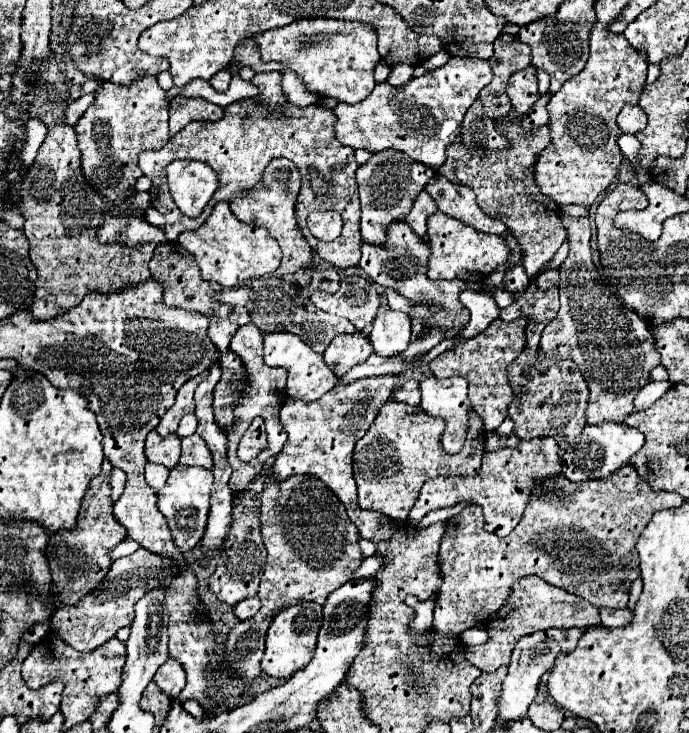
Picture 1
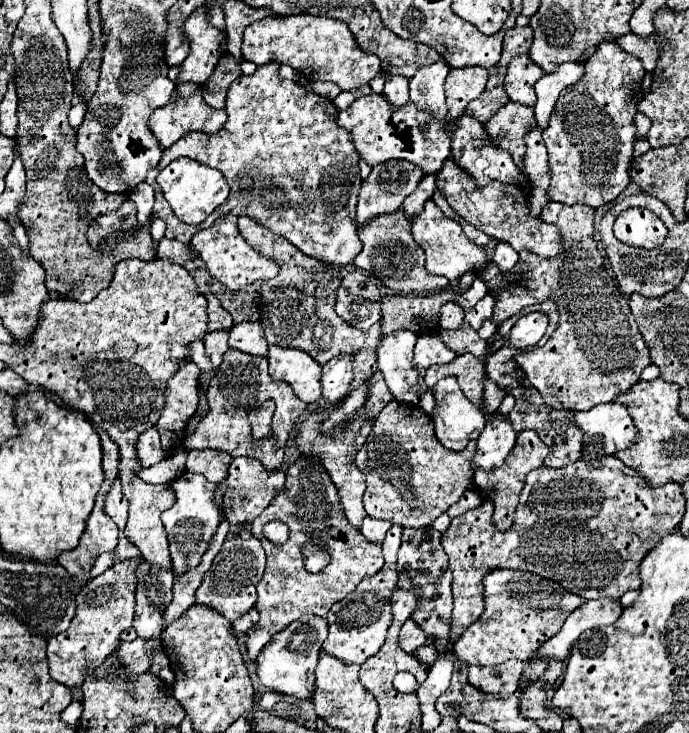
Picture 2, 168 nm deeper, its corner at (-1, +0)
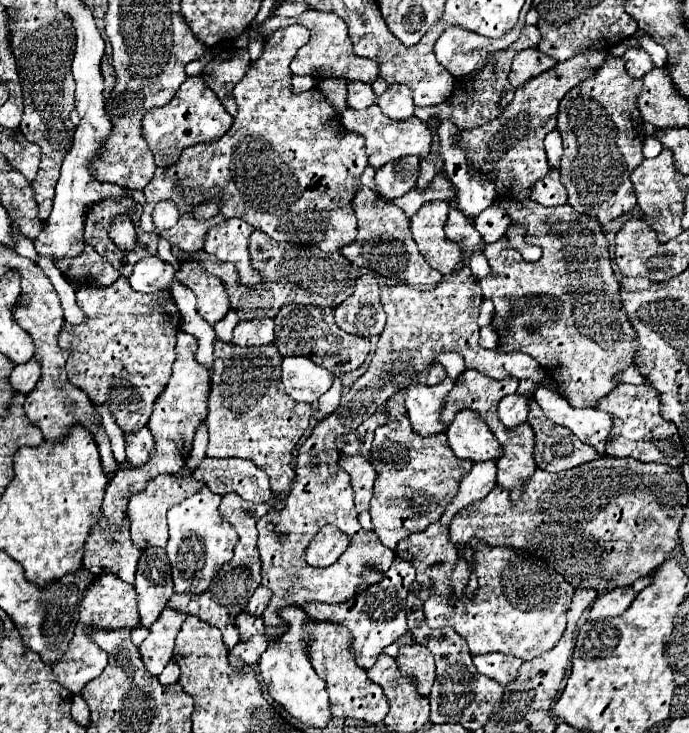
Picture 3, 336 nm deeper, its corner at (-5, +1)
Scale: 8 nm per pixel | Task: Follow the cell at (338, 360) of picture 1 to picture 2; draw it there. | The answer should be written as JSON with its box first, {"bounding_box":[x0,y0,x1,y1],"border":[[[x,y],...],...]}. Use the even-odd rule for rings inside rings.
{"bounding_box":[321,353,353,403],"border":[[[341,353],[341,357],[335,357],[333,361],[327,361],[323,365],[323,379],[321,389],[323,397],[329,403],[337,403],[349,393],[353,381],[353,357],[349,353]]]}

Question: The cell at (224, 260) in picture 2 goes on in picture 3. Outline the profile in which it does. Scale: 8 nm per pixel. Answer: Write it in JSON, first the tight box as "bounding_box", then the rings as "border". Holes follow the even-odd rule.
{"bounding_box":[205,218,255,276],"border":[[[231,218],[207,232],[205,252],[215,254],[219,260],[239,266],[241,276],[251,276],[251,258],[247,250],[247,238],[255,228],[243,220]]]}

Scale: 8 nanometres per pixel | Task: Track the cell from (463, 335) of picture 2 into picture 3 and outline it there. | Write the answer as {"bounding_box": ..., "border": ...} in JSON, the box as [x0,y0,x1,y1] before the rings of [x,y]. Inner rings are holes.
{"bounding_box":[259,264,545,640],"border":[[[465,264],[461,270],[449,274],[443,278],[443,282],[439,282],[433,290],[417,290],[411,286],[383,286],[379,292],[379,300],[383,304],[383,310],[387,312],[387,324],[383,334],[379,336],[375,354],[369,362],[367,372],[351,386],[351,390],[341,398],[339,408],[325,420],[317,422],[317,426],[313,428],[311,436],[305,440],[305,444],[299,448],[297,454],[297,480],[291,486],[291,494],[285,500],[285,508],[281,512],[269,512],[265,514],[259,524],[259,552],[261,552],[261,562],[263,562],[263,586],[269,588],[273,592],[271,602],[267,606],[267,610],[263,612],[265,618],[265,628],[267,628],[267,638],[269,640],[277,640],[287,632],[287,622],[279,618],[279,608],[285,606],[301,606],[309,600],[319,600],[325,604],[339,604],[339,602],[347,602],[349,598],[353,598],[357,586],[363,582],[361,574],[365,568],[375,568],[379,572],[387,572],[391,562],[395,560],[395,552],[385,548],[381,544],[381,540],[373,534],[361,528],[359,520],[357,520],[357,510],[353,504],[353,490],[351,490],[351,482],[345,470],[339,468],[339,454],[337,454],[337,446],[335,446],[335,438],[355,430],[359,424],[363,424],[371,414],[375,414],[375,410],[379,406],[383,406],[395,392],[405,390],[405,384],[409,384],[409,376],[419,376],[421,372],[429,370],[431,364],[435,362],[435,356],[441,352],[457,352],[465,358],[465,368],[475,368],[481,374],[495,378],[495,380],[505,380],[505,378],[533,378],[535,384],[543,384],[545,374],[539,370],[539,364],[535,358],[521,354],[521,352],[497,352],[497,350],[485,350],[479,344],[479,326],[477,326],[477,316],[479,316],[479,306],[483,302],[481,296],[481,286],[479,280],[471,274],[471,268]],[[267,522],[273,522],[277,528],[273,532],[269,532],[265,528]],[[325,524],[335,524],[337,528],[341,528],[341,532],[351,536],[351,546],[349,550],[341,556],[341,560],[337,560],[335,564],[331,564],[329,568],[313,568],[307,564],[305,560],[305,550],[309,546],[309,542],[313,540],[313,536],[321,530],[321,526]],[[285,534],[287,540],[279,540],[279,536]]]}

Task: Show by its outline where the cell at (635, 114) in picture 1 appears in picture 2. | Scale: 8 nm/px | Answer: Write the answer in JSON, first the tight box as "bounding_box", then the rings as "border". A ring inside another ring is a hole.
{"bounding_box":[633,113,649,139],"border":[[[637,113],[635,117],[633,117],[633,125],[635,125],[635,129],[637,129],[637,139],[643,139],[645,135],[647,135],[647,131],[649,131],[649,119],[643,115],[643,113]]]}

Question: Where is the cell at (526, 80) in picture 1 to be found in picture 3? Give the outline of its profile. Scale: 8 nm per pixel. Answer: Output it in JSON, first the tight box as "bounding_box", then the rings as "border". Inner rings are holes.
{"bounding_box":[509,46,557,88],"border":[[[535,46],[533,48],[527,48],[527,50],[521,50],[513,58],[509,80],[517,88],[517,86],[525,84],[527,80],[543,74],[545,70],[551,70],[555,64],[557,64],[557,60],[553,60],[551,56],[545,56]]]}

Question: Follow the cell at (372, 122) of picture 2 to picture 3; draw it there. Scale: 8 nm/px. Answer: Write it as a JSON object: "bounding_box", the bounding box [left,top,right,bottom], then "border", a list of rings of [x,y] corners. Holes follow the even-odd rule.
{"bounding_box":[341,104,431,168],"border":[[[375,104],[369,106],[367,110],[347,108],[341,115],[341,123],[345,130],[355,132],[365,138],[369,166],[373,166],[373,168],[381,168],[383,164],[397,160],[401,156],[409,156],[409,154],[417,154],[417,156],[425,158],[431,148],[431,132],[425,126],[425,122],[421,122],[419,118],[411,118],[405,122],[391,120],[391,118],[383,116],[381,108],[377,108]]]}

